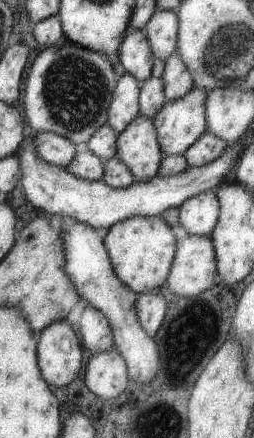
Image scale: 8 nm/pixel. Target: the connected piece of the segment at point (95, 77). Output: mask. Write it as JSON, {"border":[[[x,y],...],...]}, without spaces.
{"border":[[[63,41],[64,47],[46,47],[32,63],[24,107],[26,119],[38,133],[32,139],[38,155],[50,165],[67,168],[76,157],[76,145],[87,143],[108,122],[108,111],[117,85],[116,73],[104,53]]]}

